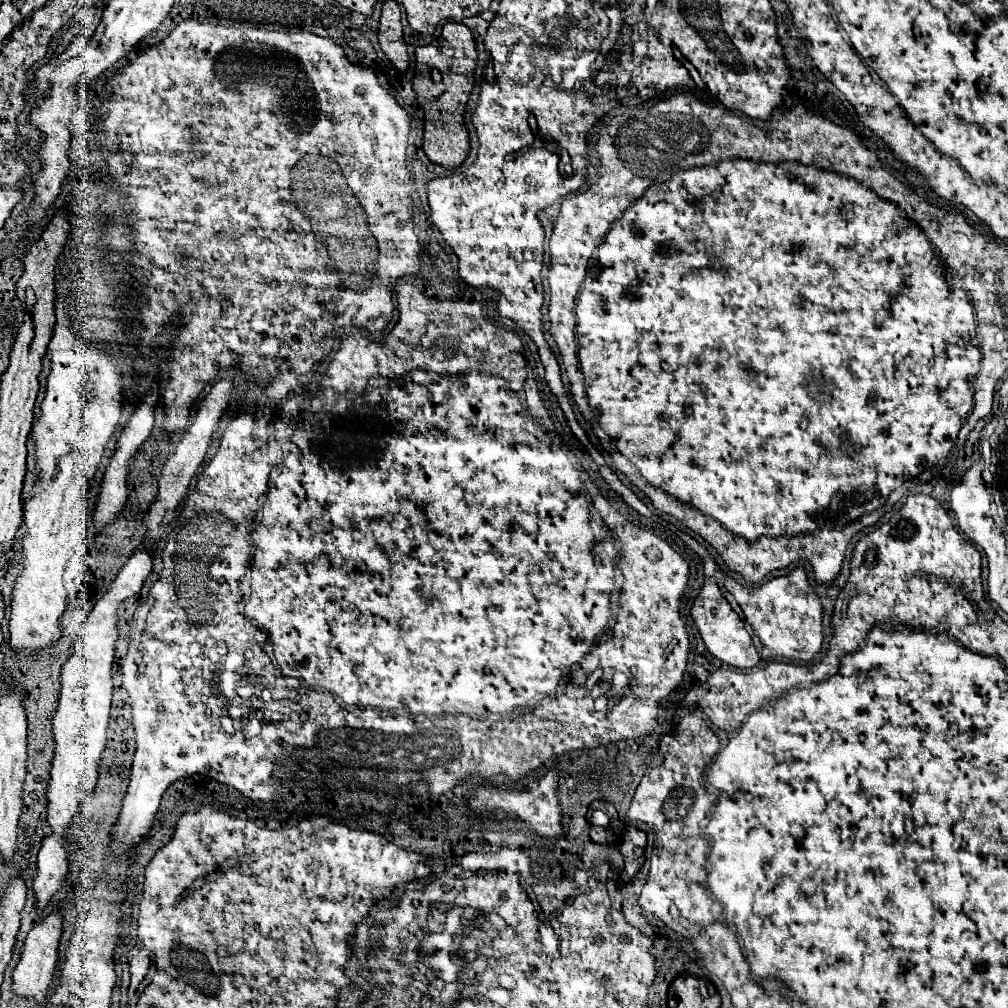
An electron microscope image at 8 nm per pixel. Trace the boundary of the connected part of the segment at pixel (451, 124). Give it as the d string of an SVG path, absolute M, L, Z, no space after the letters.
M446 23L436 41L416 49L416 61L418 65L412 83L426 119L422 149L432 163L442 165L444 169L456 169L470 153L464 111L474 87L474 69L478 61L472 31L464 23Z

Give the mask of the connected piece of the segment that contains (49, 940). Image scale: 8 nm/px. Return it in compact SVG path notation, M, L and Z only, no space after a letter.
M52 911L50 915L46 915L42 921L38 921L26 935L24 939L24 947L22 947L22 955L20 955L20 963L14 969L14 993L24 995L24 997L32 997L36 1003L44 1003L44 995L52 983L52 975L58 963L58 939L62 935L62 913L60 911Z

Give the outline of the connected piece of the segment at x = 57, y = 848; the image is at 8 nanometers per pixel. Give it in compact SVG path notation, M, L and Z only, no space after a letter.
M136 549L132 557L124 563L118 577L112 583L112 589L96 603L90 617L84 621L78 641L74 645L74 655L62 667L62 691L60 705L54 715L54 737L56 751L52 759L50 771L50 787L48 787L48 823L52 827L52 835L44 837L40 853L38 853L38 873L34 879L34 891L38 899L38 909L44 909L52 895L60 889L66 873L66 849L64 849L64 831L70 825L70 819L78 811L78 805L88 799L96 785L100 755L106 743L106 727L110 717L110 701L112 701L112 661L114 661L114 645L118 639L116 631L116 609L118 605L134 597L144 579L152 571L152 559L144 549Z

